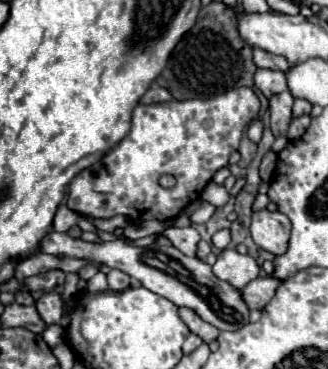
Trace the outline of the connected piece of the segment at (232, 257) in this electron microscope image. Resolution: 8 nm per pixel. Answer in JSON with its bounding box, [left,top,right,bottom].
[213,248,261,290]

